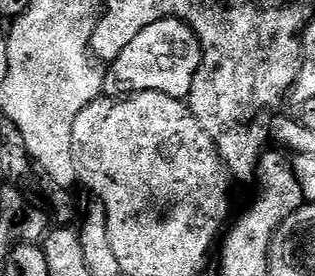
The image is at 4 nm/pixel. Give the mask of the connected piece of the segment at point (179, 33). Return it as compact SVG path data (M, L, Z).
M164 18L139 32L131 44L119 52L119 56L111 63L113 74L125 86L133 86L134 91L140 92L150 90L159 94L166 94L172 98L188 99L189 93L193 90L195 72L199 72L201 63L201 42L197 39L197 34L185 22L180 22L178 18Z

